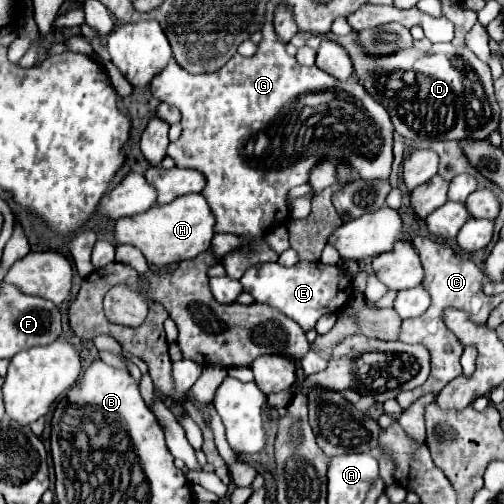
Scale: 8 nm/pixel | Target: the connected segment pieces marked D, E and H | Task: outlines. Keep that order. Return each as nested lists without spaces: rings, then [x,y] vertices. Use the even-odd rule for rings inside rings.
[[[332,33],[326,37],[340,43],[348,55],[352,55],[354,71],[364,81],[366,91],[386,107],[394,129],[402,137],[414,141],[484,141],[492,131],[500,129],[500,107],[494,97],[490,67],[468,47],[438,43],[428,55],[422,55],[418,49],[410,49],[390,55],[390,59],[370,63],[370,59],[358,51],[354,35],[358,33],[352,33],[346,39],[338,39]]]
[[[300,261],[294,267],[284,267],[280,263],[264,263],[250,267],[250,271],[240,279],[244,291],[248,291],[256,303],[266,303],[276,307],[286,317],[294,319],[304,331],[314,329],[316,321],[326,313],[342,311],[352,297],[352,279],[338,265],[324,265],[322,261]]]
[[[192,193],[182,195],[166,205],[154,205],[146,213],[118,219],[114,227],[114,239],[116,243],[130,243],[138,247],[148,263],[164,267],[182,259],[194,259],[204,253],[214,237],[214,223],[216,219],[206,197],[202,193]]]

